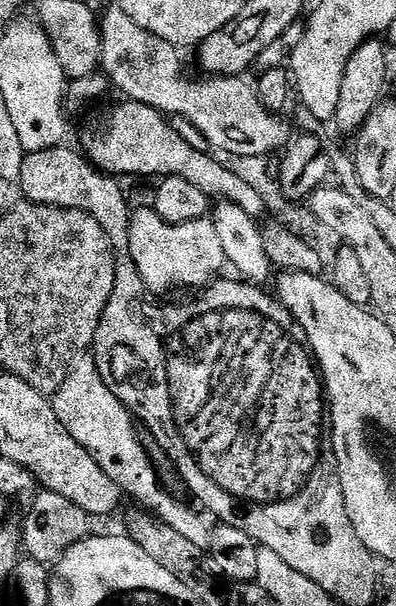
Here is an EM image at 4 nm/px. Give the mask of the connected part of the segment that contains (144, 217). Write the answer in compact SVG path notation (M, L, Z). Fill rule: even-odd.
M146 205L133 212L130 217L130 248L132 261L136 261L136 269L144 281L147 292L166 295L174 285L196 285L205 288L215 282L223 274L222 267L227 266L226 254L220 246L220 237L216 233L213 218L207 217L188 221L187 223L169 223L158 216L153 206Z

